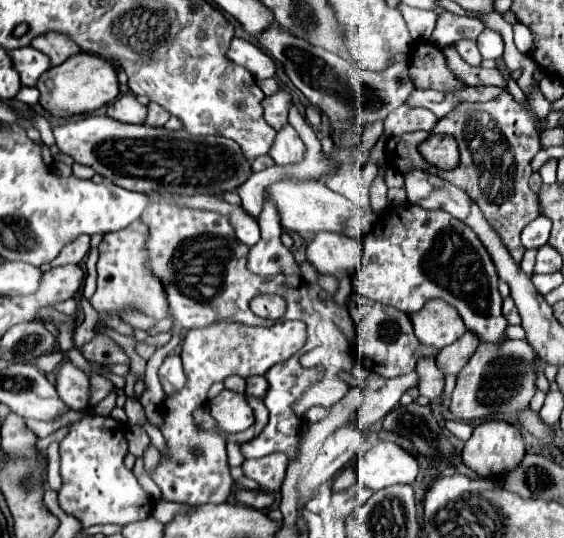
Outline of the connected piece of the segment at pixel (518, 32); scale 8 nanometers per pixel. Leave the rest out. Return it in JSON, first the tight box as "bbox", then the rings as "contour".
{"bbox":[513,23,533,53],"contour":[[[521,23],[513,25],[514,43],[522,53],[527,53],[533,43],[533,37],[528,27]]]}

